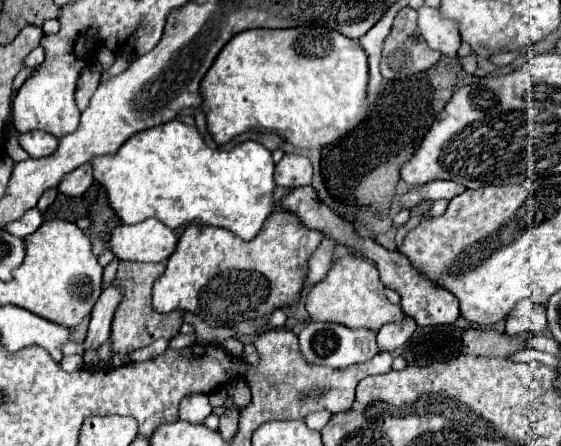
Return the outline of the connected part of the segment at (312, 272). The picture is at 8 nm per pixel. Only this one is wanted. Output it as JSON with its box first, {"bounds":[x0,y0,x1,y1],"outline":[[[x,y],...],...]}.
{"bounds":[303,238,337,286],"outline":[[[323,238],[321,244],[317,246],[317,250],[309,256],[309,270],[307,270],[307,278],[303,282],[303,286],[313,286],[317,282],[321,282],[327,274],[327,270],[331,268],[331,256],[333,256],[333,246],[337,242],[333,238]]]}

